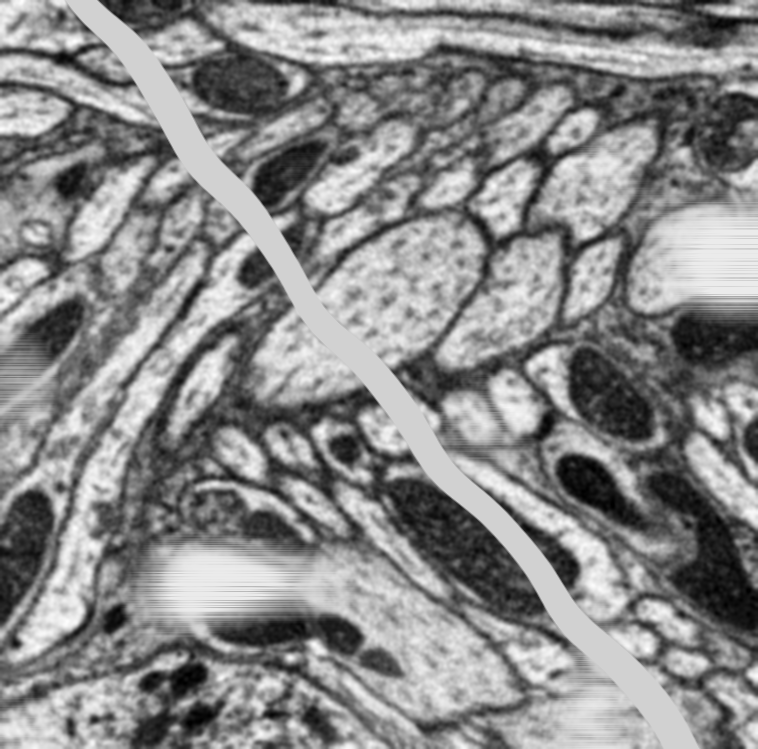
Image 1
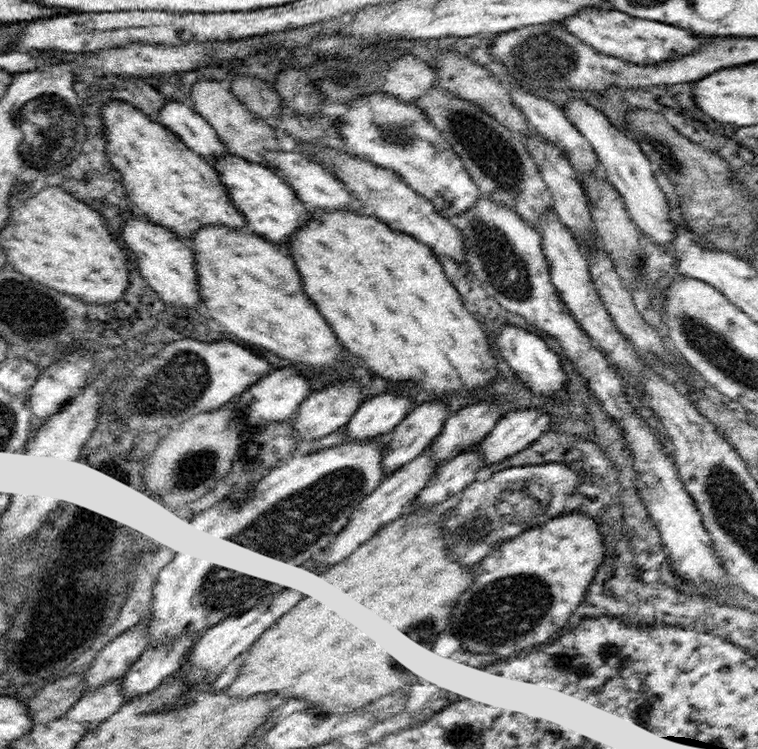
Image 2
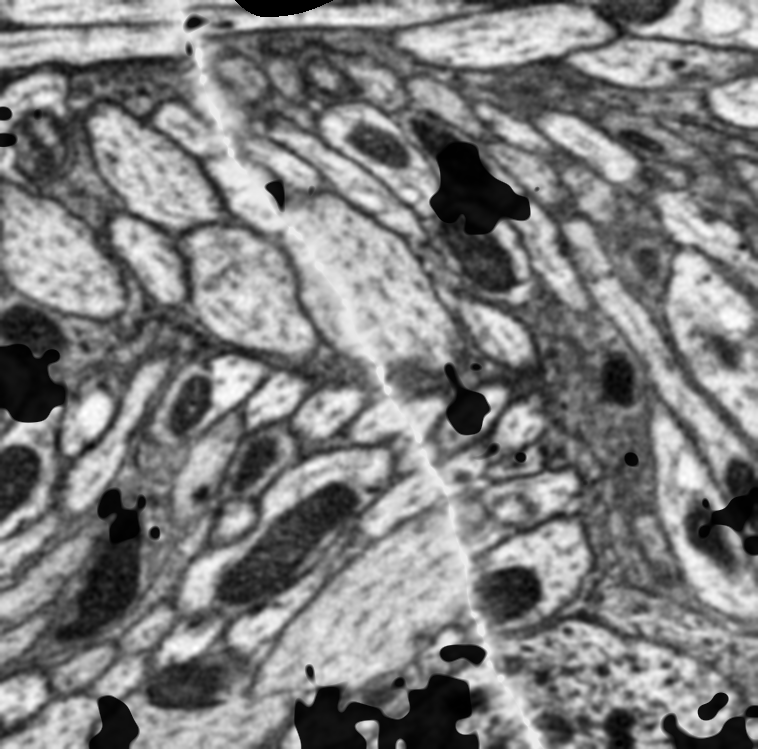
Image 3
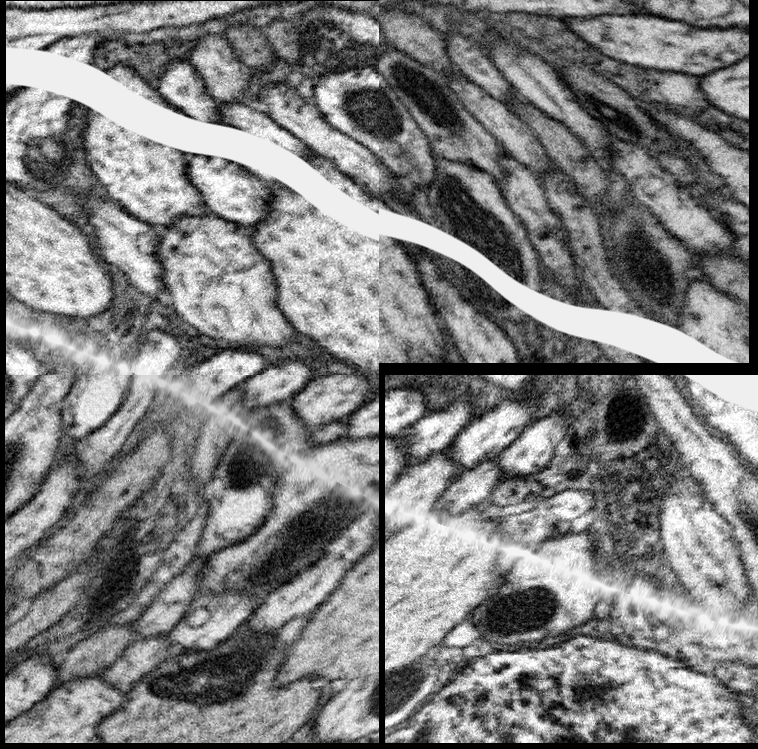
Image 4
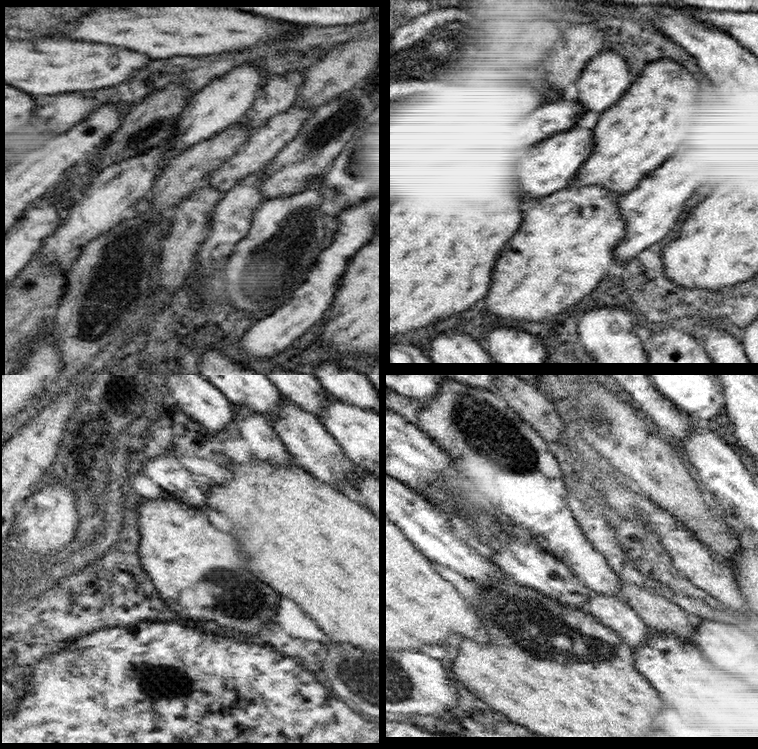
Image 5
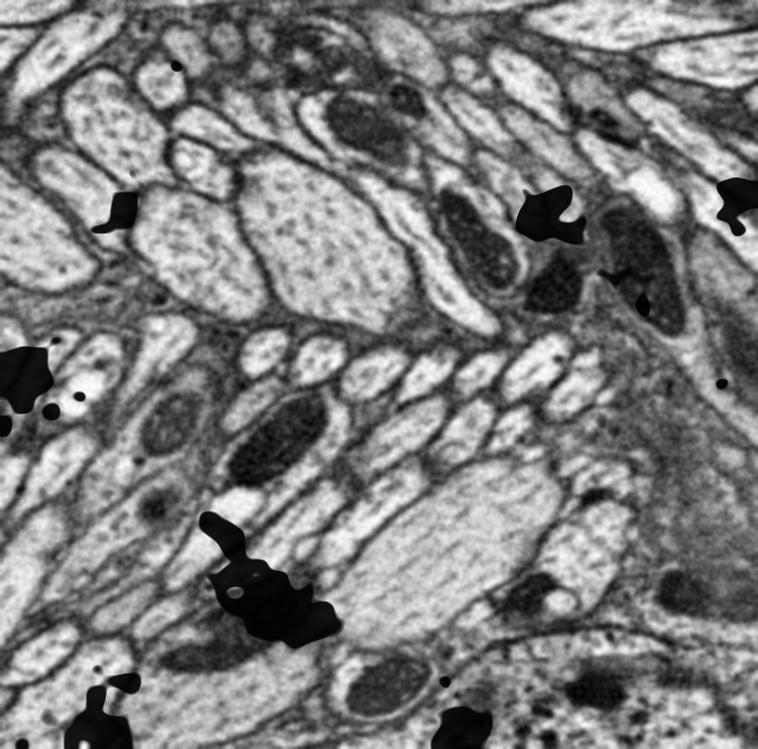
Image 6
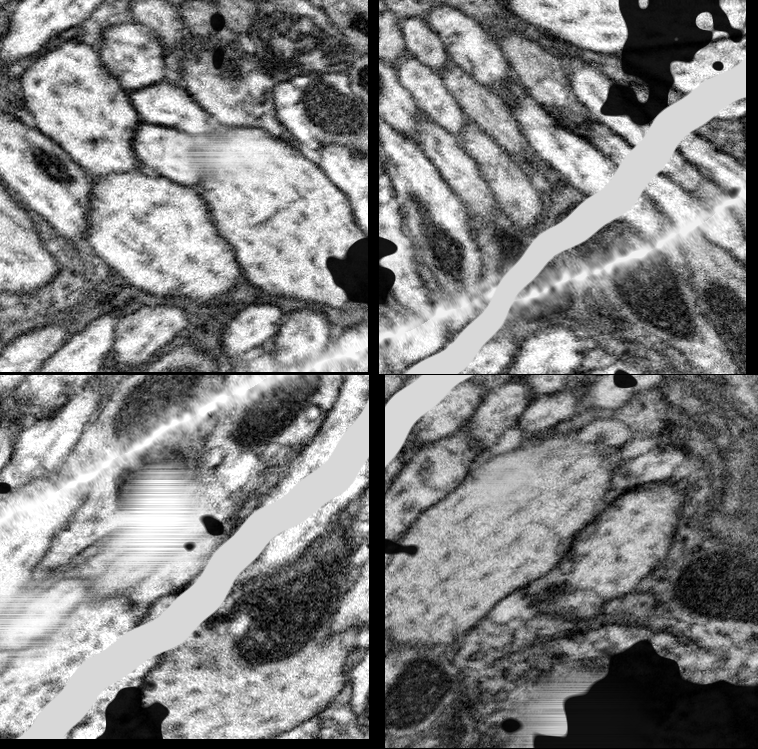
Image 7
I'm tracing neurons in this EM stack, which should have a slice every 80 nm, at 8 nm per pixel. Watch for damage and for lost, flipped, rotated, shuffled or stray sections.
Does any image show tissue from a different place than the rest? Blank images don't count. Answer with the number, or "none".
none

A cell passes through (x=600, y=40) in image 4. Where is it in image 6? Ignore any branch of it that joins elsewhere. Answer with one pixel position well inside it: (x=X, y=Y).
(x=736, y=61)

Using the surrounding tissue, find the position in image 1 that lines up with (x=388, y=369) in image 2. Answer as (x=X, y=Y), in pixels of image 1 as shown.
(x=398, y=351)

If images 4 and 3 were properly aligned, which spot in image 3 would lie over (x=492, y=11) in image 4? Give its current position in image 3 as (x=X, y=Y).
(x=510, y=63)

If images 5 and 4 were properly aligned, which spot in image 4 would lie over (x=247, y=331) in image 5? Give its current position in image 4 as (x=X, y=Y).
(x=505, y=336)

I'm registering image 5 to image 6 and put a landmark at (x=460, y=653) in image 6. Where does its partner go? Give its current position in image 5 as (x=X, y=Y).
(x=298, y=646)

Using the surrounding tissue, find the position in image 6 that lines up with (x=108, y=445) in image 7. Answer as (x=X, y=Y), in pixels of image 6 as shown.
(x=135, y=447)

